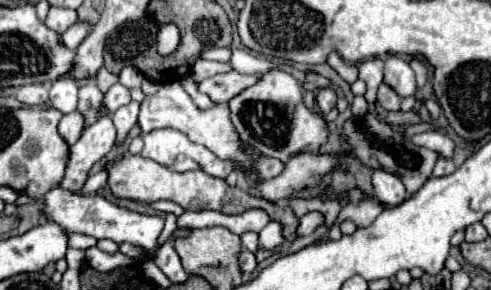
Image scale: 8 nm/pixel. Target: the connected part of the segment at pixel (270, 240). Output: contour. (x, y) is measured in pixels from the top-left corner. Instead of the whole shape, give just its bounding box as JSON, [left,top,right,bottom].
[258,222,284,250]

